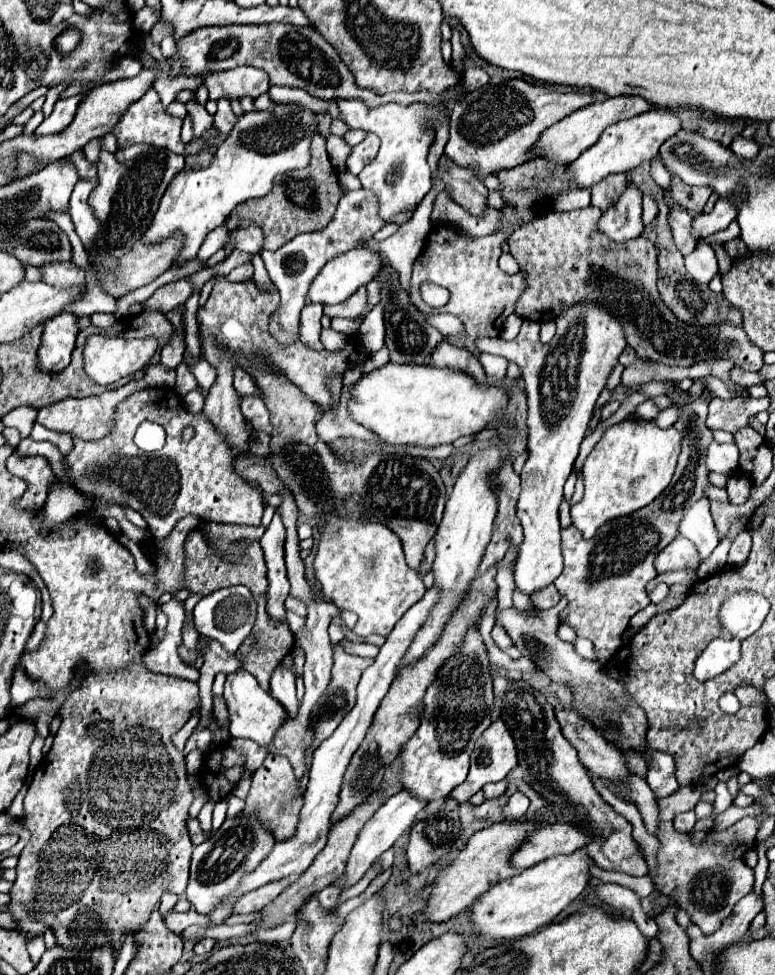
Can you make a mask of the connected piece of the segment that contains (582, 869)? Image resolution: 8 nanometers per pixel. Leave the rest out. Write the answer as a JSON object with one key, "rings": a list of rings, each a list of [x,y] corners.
{"rings":[[[583,847],[571,855],[549,857],[547,861],[541,861],[539,865],[529,867],[523,873],[497,883],[487,893],[483,893],[469,909],[471,919],[475,923],[475,931],[487,939],[515,941],[537,931],[539,927],[545,927],[587,889],[589,863],[591,855]]]}

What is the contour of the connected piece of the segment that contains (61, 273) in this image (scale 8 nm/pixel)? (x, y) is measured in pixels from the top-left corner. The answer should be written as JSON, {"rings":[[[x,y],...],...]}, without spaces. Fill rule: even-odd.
{"rings":[[[53,261],[51,265],[39,267],[43,281],[55,287],[71,287],[85,283],[85,271],[81,271],[75,263],[59,263]]]}

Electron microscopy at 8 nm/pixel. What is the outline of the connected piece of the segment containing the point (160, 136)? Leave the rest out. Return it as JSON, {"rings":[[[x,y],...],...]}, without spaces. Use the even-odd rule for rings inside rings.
{"rings":[[[151,87],[139,101],[135,101],[127,107],[127,111],[119,117],[119,121],[111,129],[111,133],[117,137],[117,149],[125,149],[125,147],[137,145],[137,143],[149,143],[155,147],[171,149],[177,155],[183,155],[187,143],[181,141],[181,125],[183,125],[183,119],[169,115],[161,105],[159,93]]]}

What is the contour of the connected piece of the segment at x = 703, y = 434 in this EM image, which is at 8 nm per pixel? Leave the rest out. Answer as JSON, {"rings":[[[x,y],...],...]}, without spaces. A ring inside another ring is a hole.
{"rings":[[[687,393],[687,399],[687,403],[673,401],[673,407],[679,409],[675,429],[679,429],[683,435],[685,445],[681,445],[679,463],[669,487],[645,509],[605,523],[589,541],[585,541],[579,529],[573,525],[561,531],[565,567],[555,579],[555,587],[563,597],[569,599],[569,603],[561,611],[559,619],[571,625],[579,637],[589,639],[599,657],[611,659],[621,647],[621,635],[629,625],[629,617],[649,605],[645,585],[657,577],[653,567],[655,555],[679,535],[679,521],[683,519],[685,511],[699,499],[707,497],[705,489],[709,487],[709,469],[705,461],[707,447],[713,441],[713,433],[705,425],[709,397]]]}

